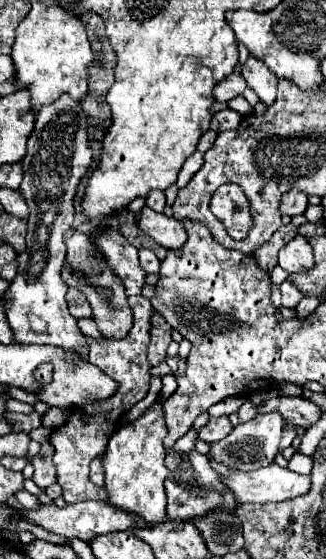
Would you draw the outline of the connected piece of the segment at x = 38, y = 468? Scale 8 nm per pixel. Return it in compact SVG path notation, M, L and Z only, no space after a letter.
M44 442L41 444L39 454L31 461L34 468L33 482L41 488L47 488L47 486L57 482L57 470L53 466L53 454L55 454L55 448L51 446L51 442Z

